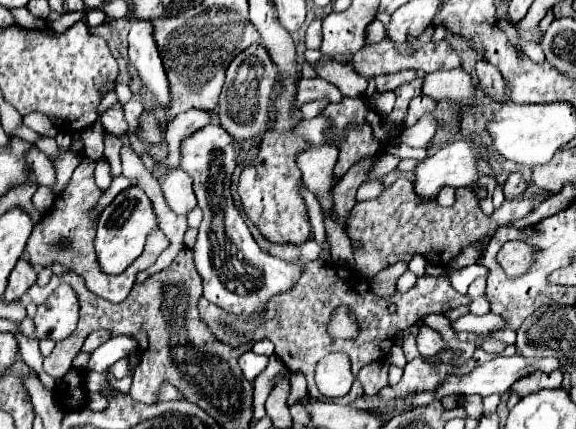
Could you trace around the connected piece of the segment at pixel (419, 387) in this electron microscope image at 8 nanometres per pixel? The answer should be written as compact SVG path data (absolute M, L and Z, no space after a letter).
M478 348L474 356L469 362L460 366L446 365L446 363L428 363L422 357L412 359L406 367L404 367L404 375L402 381L396 385L386 385L378 391L378 397L388 401L388 405L392 407L396 399L404 399L404 395L408 393L416 393L416 391L432 391L435 389L448 375L456 373L464 375L470 373L474 367L482 363L492 360L493 355L485 353Z

